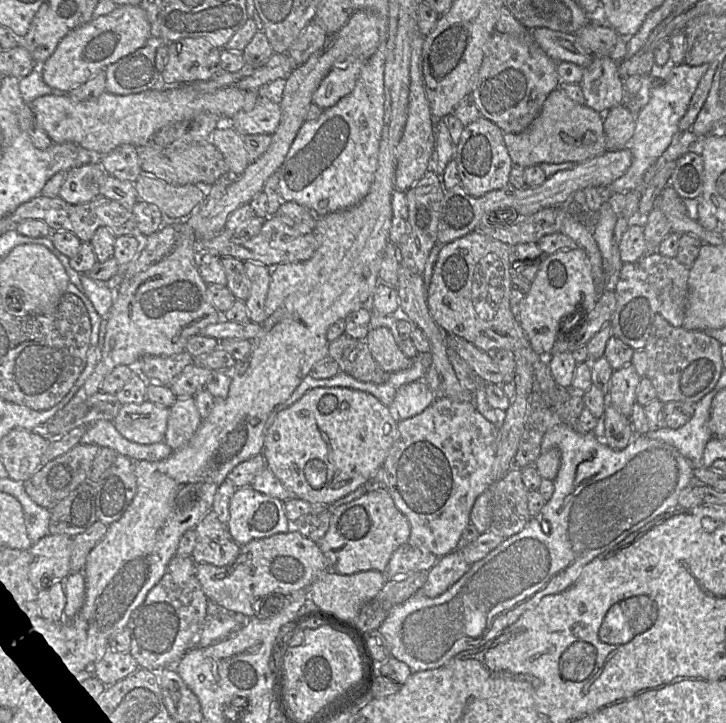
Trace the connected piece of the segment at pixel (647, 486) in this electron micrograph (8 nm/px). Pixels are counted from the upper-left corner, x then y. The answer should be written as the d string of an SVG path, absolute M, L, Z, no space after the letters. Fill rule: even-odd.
M602 417L598 419L593 432L580 433L562 422L555 422L548 428L542 438L541 452L557 448L561 454L551 499L546 501L539 514L532 517L519 533L505 538L483 559L472 564L443 594L429 598L417 592L405 602L394 606L378 628L389 646L391 657L405 663L411 673L416 673L439 668L458 653L484 645L514 624L524 612L535 607L544 596L558 594L571 587L583 566L595 557L676 507L680 493L696 479L695 464L669 443L634 433L624 449L616 450L604 442L604 435ZM542 521L549 523L549 533L542 531Z

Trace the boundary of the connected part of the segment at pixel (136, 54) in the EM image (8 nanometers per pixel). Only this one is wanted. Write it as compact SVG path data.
M150 37L143 47L109 65L105 69L106 91L115 95L130 95L151 88L163 90L163 77L156 68L156 52L168 43L171 42Z

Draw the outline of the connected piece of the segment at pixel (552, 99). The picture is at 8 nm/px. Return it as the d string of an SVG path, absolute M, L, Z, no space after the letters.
M555 88L524 131L503 134L513 165L525 168L541 163L580 163L607 151L603 115L585 104L571 100L561 88Z

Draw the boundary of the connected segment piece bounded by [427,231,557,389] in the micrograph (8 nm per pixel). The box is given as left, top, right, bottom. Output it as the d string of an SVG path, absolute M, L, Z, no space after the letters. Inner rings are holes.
M473 231L440 247L432 278L427 289L429 312L448 335L460 337L485 353L497 350L519 352L532 366L532 372L541 389L557 388L548 364L531 347L519 321L510 308L510 246L483 232Z

